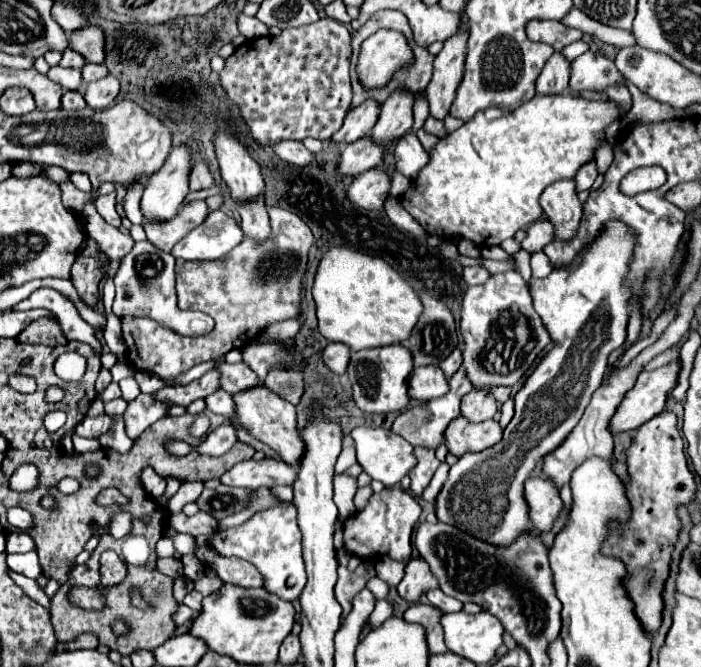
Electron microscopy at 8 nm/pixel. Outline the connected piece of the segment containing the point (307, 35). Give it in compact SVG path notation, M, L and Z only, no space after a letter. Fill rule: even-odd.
M320 18L308 26L286 28L278 36L246 40L226 58L220 86L240 108L254 140L268 146L280 138L304 140L306 136L328 142L342 126L352 100L350 38L344 24Z

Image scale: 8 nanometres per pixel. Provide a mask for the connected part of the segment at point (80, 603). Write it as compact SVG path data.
M72 588L70 590L70 602L78 608L84 610L100 610L100 592L98 590L88 590L88 588Z

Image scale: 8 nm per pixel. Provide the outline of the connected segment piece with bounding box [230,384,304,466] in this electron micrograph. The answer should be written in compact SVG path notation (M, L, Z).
M264 384L242 390L232 396L234 400L234 416L230 418L232 424L238 424L250 432L256 440L262 440L266 446L276 450L284 462L296 466L296 458L300 458L300 450L304 450L304 442L300 442L300 432L296 430L296 410L294 406L278 396L276 392L268 390Z

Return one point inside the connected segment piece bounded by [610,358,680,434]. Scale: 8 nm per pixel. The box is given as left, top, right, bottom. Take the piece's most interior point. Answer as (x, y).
(647, 398)

